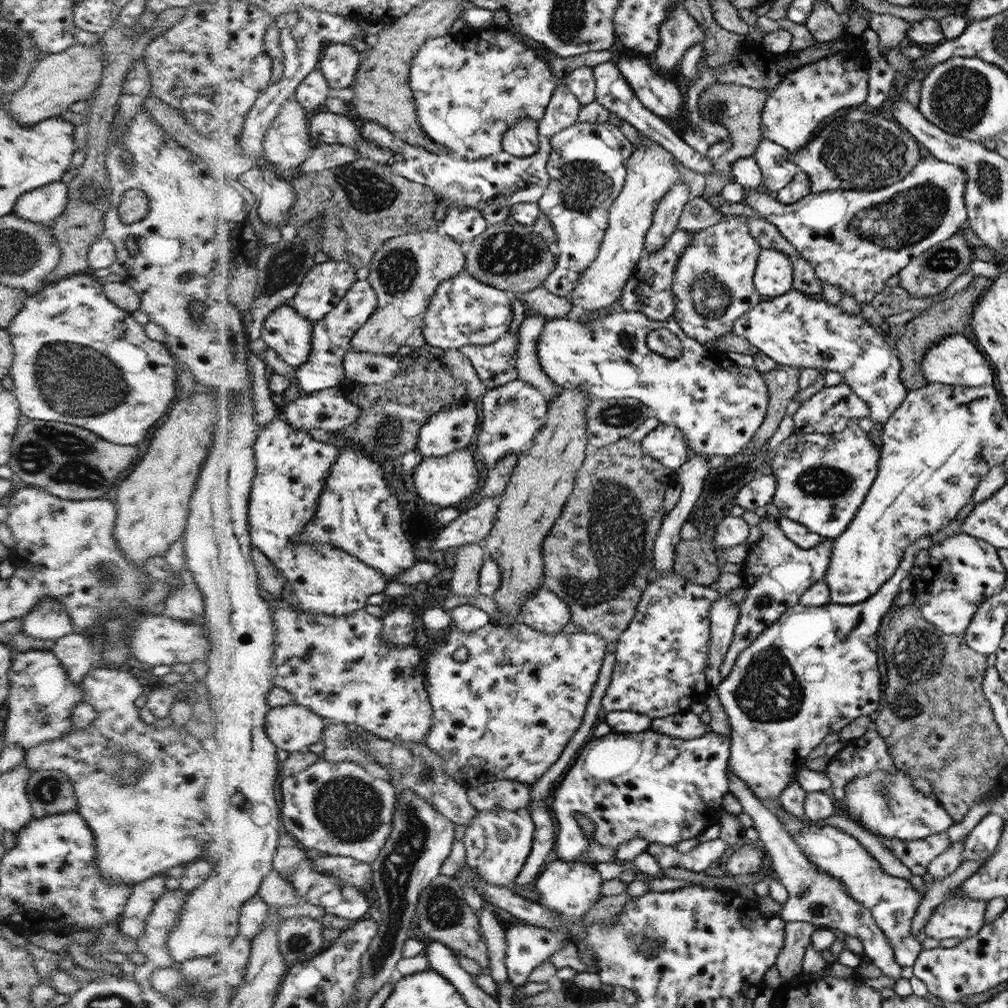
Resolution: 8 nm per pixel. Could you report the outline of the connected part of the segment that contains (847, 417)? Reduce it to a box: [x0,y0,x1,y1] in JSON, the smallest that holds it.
[792,381,868,434]

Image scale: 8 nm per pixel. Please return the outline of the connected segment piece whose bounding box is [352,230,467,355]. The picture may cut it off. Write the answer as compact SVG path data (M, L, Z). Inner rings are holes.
M411 231L404 237L390 239L374 257L369 279L379 296L377 313L368 321L352 344L354 350L393 355L402 346L419 349L428 344L423 326L438 288L466 270L467 258L462 243L442 231Z

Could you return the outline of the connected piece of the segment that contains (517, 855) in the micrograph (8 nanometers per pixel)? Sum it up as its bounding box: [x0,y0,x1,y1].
[463,807,536,886]

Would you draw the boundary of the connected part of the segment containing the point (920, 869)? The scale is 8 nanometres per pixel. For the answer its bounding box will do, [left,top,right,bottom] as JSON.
[874,833,951,877]

